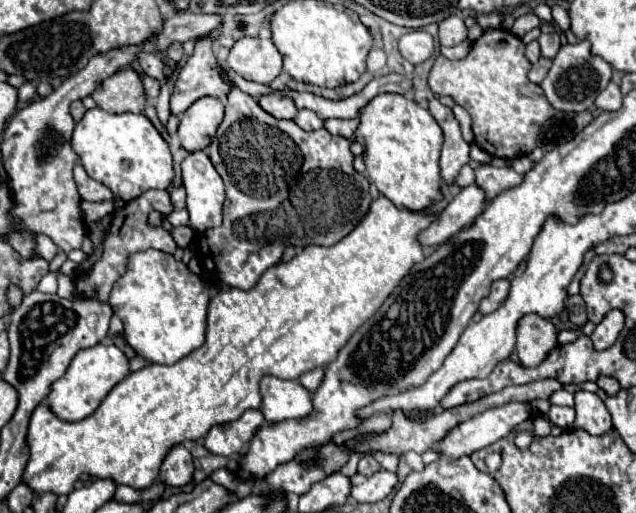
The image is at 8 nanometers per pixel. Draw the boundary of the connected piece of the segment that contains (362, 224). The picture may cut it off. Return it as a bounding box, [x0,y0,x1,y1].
[23,195,437,495]

